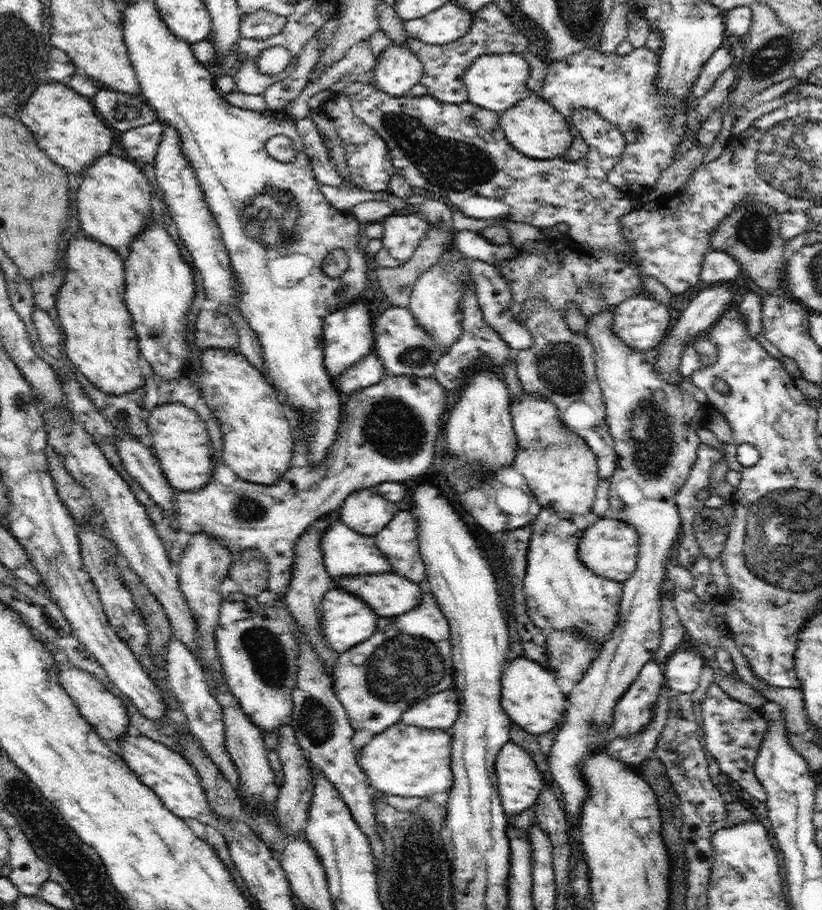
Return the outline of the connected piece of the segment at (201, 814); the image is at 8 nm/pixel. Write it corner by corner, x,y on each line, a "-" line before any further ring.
129,732
122,736
120,747
122,747
122,758
130,765
130,769
147,788
159,796
164,807
174,815
183,819
194,818
202,824
208,824
208,820
213,818
198,772
184,754
173,751
150,737
135,736

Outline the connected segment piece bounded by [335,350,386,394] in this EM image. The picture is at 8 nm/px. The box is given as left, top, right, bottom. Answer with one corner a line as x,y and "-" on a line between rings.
372,350
371,354
364,356
362,361
355,363
335,381
335,386
340,393
352,394
358,389
366,388
380,382
386,373
383,361

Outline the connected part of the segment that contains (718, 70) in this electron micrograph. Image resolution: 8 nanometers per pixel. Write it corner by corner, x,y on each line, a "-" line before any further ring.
724,47
718,48
710,59
706,60
698,79
692,83
692,89
690,89
691,96
697,100
702,99
706,91
714,88
714,82
716,79
728,69
732,67
732,56
728,53
728,50

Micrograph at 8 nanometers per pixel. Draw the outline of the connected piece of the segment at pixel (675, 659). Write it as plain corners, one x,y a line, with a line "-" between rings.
678,647
664,662
666,684
678,694
690,694
699,686
700,676
706,664
700,649

